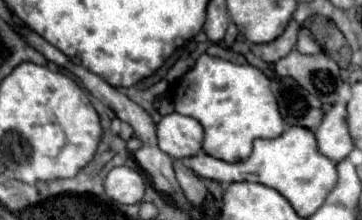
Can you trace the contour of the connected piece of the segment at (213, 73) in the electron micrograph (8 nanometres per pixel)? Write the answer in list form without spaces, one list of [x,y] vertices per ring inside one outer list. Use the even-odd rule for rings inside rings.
[[[201,54],[195,66],[179,80],[173,92],[173,102],[175,112],[191,116],[203,126],[203,152],[225,162],[239,162],[249,158],[253,140],[277,138],[285,130],[269,78],[251,64],[241,66],[209,54]]]

